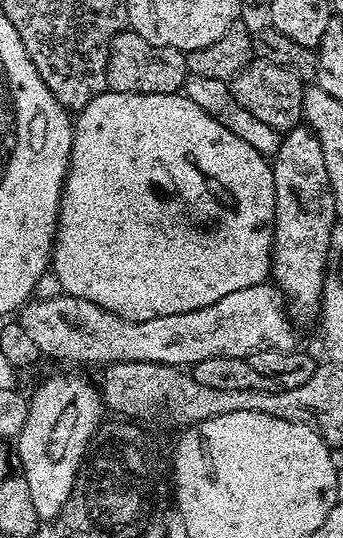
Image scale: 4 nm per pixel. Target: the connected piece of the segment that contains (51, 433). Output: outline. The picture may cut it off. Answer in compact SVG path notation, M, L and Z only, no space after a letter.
M50 376L28 400L28 418L16 437L16 460L22 463L20 475L28 482L28 491L32 493L32 506L36 506L39 521L53 522L60 514L68 494L72 494L74 479L78 476L78 467L86 458L86 450L94 435L103 423L104 405L102 393L97 387L85 384L78 376Z

